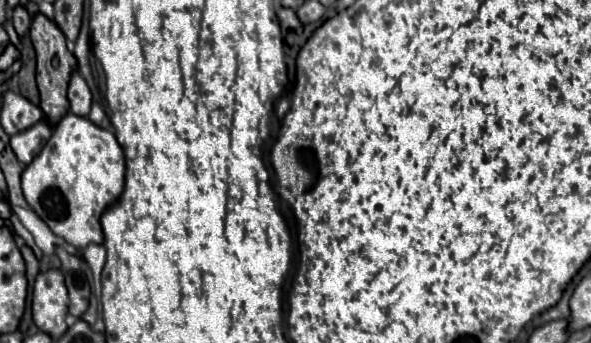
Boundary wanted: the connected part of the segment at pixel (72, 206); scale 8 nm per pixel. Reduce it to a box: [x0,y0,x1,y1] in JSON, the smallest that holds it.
[21,112,125,248]

